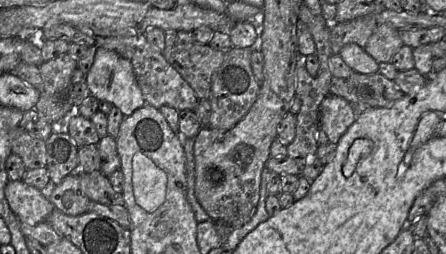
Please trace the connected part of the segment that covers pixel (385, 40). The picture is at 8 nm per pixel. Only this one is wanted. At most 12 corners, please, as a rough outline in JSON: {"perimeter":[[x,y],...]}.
{"perimeter":[[378,25],[363,48],[378,63],[403,46],[399,31]]}

